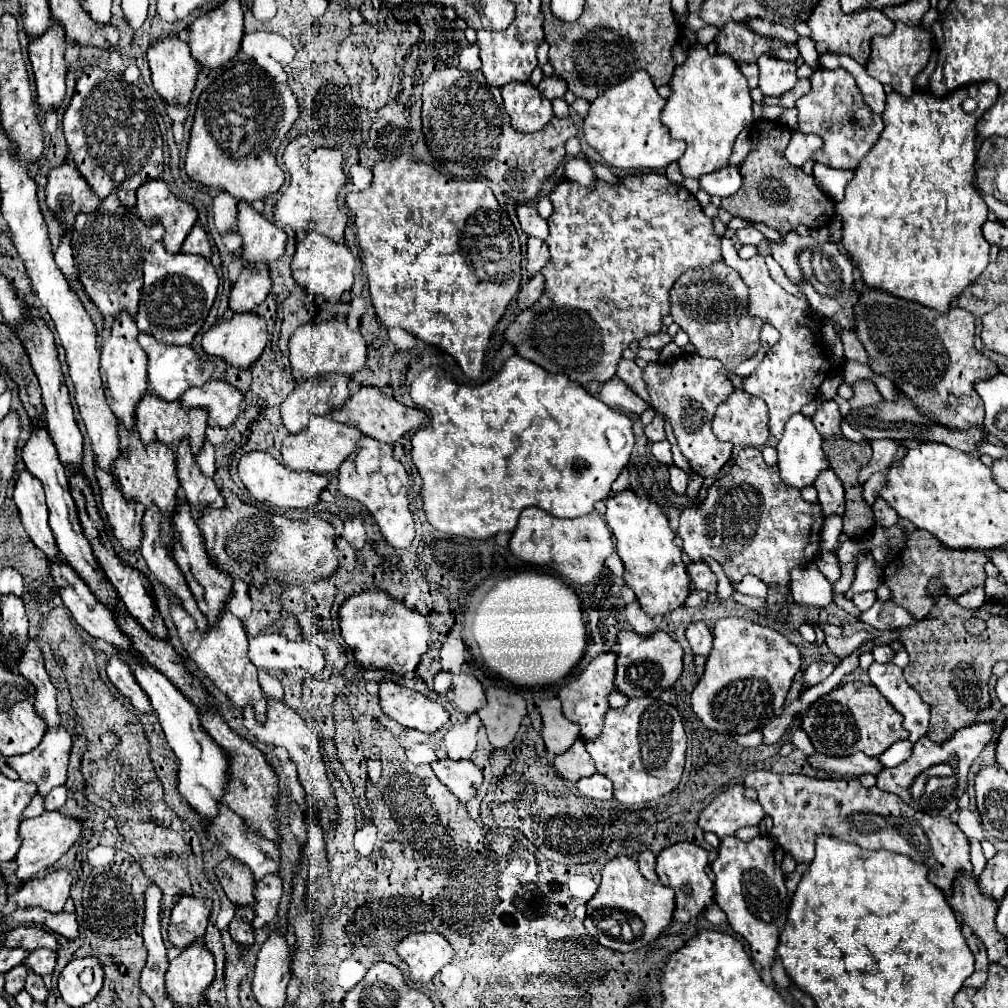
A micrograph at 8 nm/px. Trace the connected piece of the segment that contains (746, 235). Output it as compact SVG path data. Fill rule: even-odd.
M741 228L735 232L735 238L739 240L739 244L753 244L753 246L765 240L765 236L755 228Z

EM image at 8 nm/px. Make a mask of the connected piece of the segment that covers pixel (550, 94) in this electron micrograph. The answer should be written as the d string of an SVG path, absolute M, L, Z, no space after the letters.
M553 74L553 76L543 76L543 80L537 84L537 90L541 92L541 96L553 100L553 98L563 98L563 94L567 92L567 84L565 80Z

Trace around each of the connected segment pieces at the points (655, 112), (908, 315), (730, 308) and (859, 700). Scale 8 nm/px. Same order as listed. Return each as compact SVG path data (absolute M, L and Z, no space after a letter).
M637 70L633 76L615 84L591 102L589 112L583 118L585 140L613 168L663 170L671 162L677 162L685 152L685 142L671 138L669 130L659 120L663 104L665 98L659 96L649 74L645 70Z
M867 288L859 304L855 308L855 320L857 320L857 338L865 346L869 354L869 366L877 374L885 374L901 392L913 398L921 410L937 420L943 426L949 428L971 428L971 426L981 426L983 424L983 404L977 392L973 390L973 382L981 378L991 378L999 372L997 364L985 358L981 352L975 350L973 338L975 338L975 318L965 312L959 306L951 306L951 310L945 314L939 314L931 308L919 306L915 302L907 302L895 296L889 296L885 292L875 292L873 288Z
M717 262L705 268L693 268L677 278L671 288L671 316L681 326L681 330L687 332L689 340L695 344L701 356L717 358L725 368L735 370L737 364L757 354L761 346L759 332L763 322L749 316L747 294L749 288L725 262Z
M845 684L821 696L801 722L817 752L825 756L849 756L863 752L867 756L881 756L893 742L905 740L909 732L901 726L903 716L877 692L871 684Z

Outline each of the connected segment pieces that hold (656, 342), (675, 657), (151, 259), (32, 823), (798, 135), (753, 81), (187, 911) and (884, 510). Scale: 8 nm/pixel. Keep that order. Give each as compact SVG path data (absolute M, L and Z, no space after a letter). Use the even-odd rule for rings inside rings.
M655 332L655 334L649 334L645 336L639 344L641 348L653 348L653 350L661 350L663 346L667 346L669 342L673 342L673 338L669 336L669 332Z
M623 630L617 634L617 674L615 686L627 698L659 698L659 694L671 688L683 672L683 648L665 632L653 632L649 636L639 636L633 630ZM643 664L643 666L633 666Z
M155 242L143 260L143 274L145 284L141 290L139 314L135 318L139 332L173 346L191 344L217 296L219 276L211 262L193 254L169 254L165 252L163 242Z
M43 812L39 818L29 818L25 822L21 822L19 826L19 836L21 836L21 848L17 852L17 868L15 868L15 876L19 878L21 884L37 878L43 870L51 868L71 846L73 842L79 838L81 834L81 820L59 814L59 812Z
M795 130L791 136L791 142L785 150L785 156L793 166L803 166L807 160L813 158L813 152L817 152L821 148L821 144L823 144L823 140L819 136L803 134L803 132Z
M743 64L741 72L747 78L749 88L757 88L757 80L759 80L759 68L757 68L757 64Z
M181 896L179 902L171 910L169 942L175 948L183 950L189 944L201 940L205 936L209 914L211 914L211 900L209 898Z
M881 498L875 500L875 506L873 506L873 514L875 514L875 522L881 524L881 526L893 526L899 522L899 516L897 512Z

